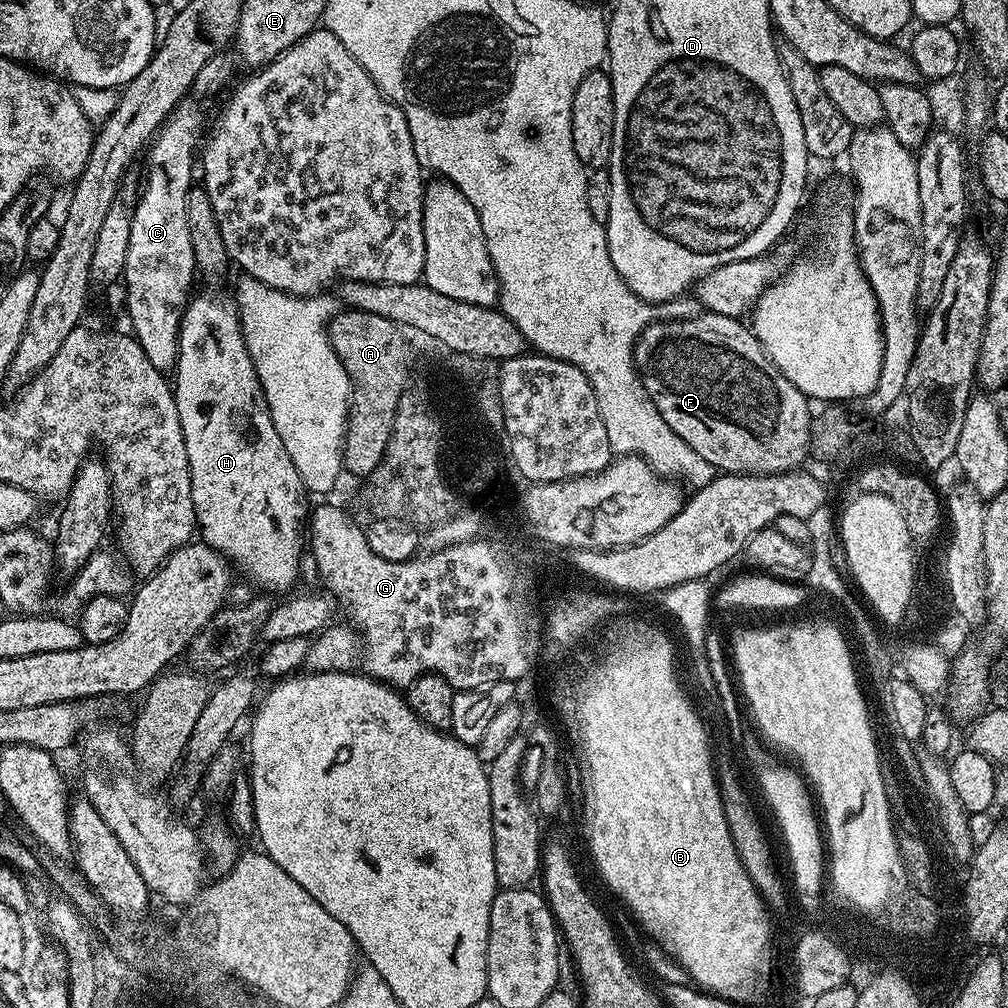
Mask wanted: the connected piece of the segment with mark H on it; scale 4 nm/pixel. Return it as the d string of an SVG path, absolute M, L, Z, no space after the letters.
M220 290L206 291L210 292L204 292L201 296L193 295L188 301L188 309L184 311L184 317L180 323L180 349L174 369L176 405L178 406L178 418L182 422L182 434L186 438L186 458L190 466L190 490L194 502L198 536L203 543L209 544L214 551L220 553L237 569L240 567L249 576L245 577L253 585L259 586L261 589L264 587L268 592L284 592L300 576L300 535L303 532L305 535L306 532L306 521L310 516L310 503L308 504L310 496L294 462L290 462L290 454L286 454L286 446L282 446L282 438L278 438L278 430L274 430L274 422L268 413L268 403L264 397L260 379L254 370L250 350L244 341L244 330L240 325L240 310L235 299L231 295L223 296L222 293L216 292Z

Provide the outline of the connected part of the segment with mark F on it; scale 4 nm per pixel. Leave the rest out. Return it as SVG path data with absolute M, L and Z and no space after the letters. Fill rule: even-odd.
M705 311L698 316L683 318L684 320L676 320L680 318L668 319L672 320L661 318L656 323L646 326L646 330L642 330L642 334L636 340L636 349L634 350L636 372L640 375L646 394L650 394L654 406L658 406L658 414L662 414L662 418L666 418L666 426L670 426L670 430L674 430L674 434L678 434L678 438L682 438L682 442L686 442L686 446L690 446L695 452L702 454L702 458L706 458L706 462L710 462L710 466L720 474L776 476L779 472L791 472L799 469L803 465L800 463L806 458L809 459L812 442L814 416L811 411L808 413L809 397L798 391L781 374L779 368L768 357L764 347L760 345L760 339L757 338L751 327L743 319Z

